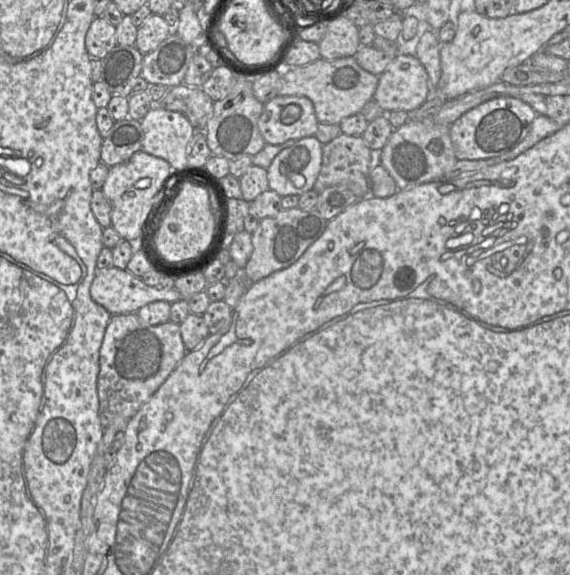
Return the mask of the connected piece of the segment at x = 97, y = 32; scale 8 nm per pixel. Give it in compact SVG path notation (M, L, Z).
M103 16L95 17L85 37L89 55L93 59L103 59L116 45L116 26Z

